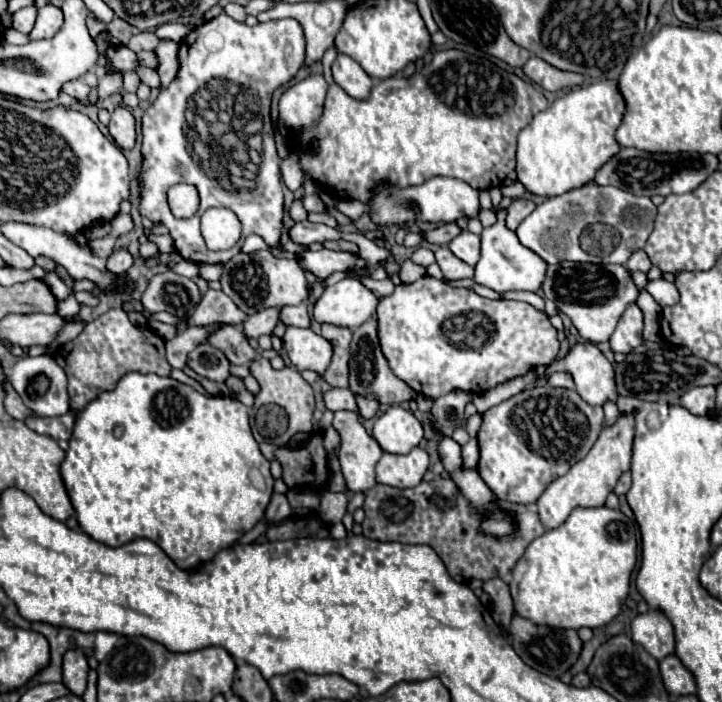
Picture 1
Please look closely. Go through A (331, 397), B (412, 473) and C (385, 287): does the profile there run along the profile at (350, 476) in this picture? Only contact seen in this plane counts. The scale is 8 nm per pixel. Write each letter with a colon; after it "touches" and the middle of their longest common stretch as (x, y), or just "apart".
A: touches (346, 409)
B: touches (375, 467)
C: apart

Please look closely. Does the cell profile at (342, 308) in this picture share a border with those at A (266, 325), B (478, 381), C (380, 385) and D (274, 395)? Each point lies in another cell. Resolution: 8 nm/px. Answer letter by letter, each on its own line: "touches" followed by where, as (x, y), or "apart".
A: apart
B: touches (377, 306)
C: touches (364, 322)
D: apart

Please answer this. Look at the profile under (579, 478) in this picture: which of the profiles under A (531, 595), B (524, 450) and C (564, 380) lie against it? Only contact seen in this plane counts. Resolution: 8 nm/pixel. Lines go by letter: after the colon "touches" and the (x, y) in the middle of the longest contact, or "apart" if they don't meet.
A: touches (570, 513)
B: touches (570, 467)
C: apart

